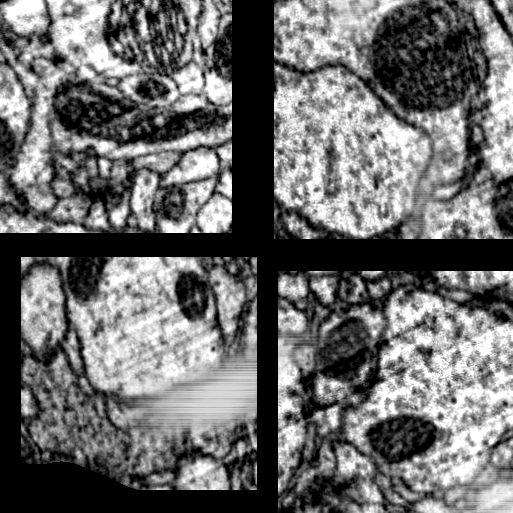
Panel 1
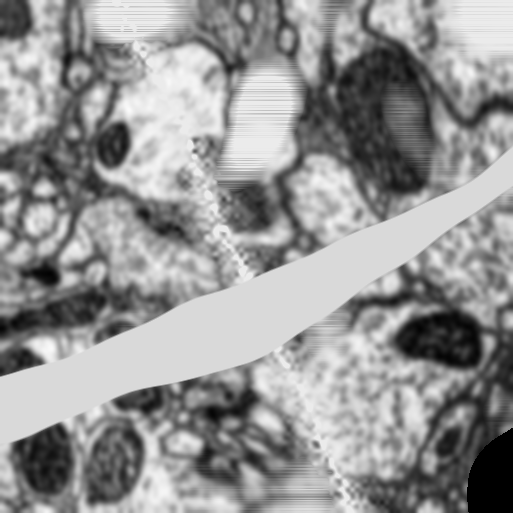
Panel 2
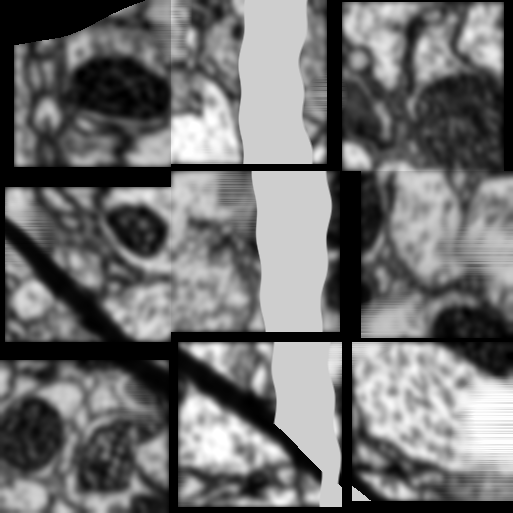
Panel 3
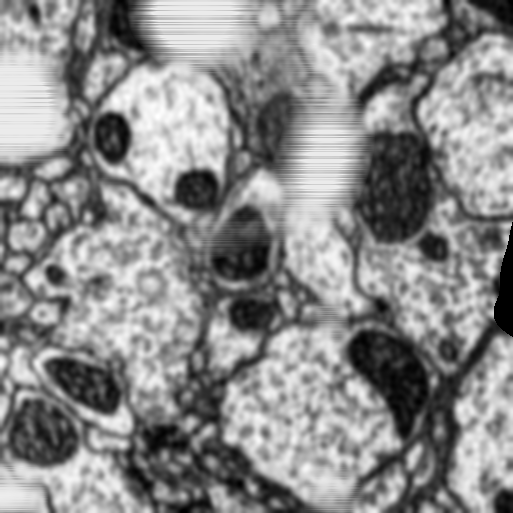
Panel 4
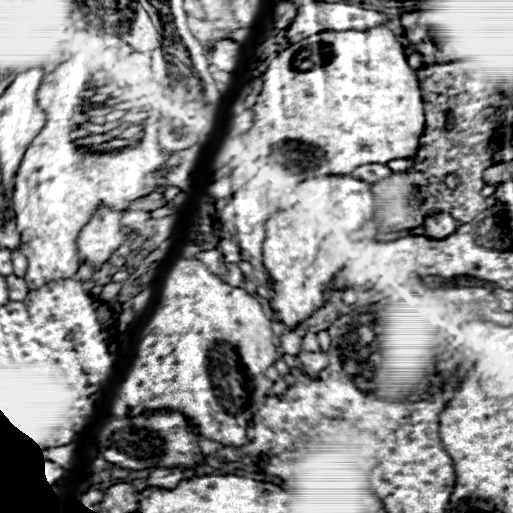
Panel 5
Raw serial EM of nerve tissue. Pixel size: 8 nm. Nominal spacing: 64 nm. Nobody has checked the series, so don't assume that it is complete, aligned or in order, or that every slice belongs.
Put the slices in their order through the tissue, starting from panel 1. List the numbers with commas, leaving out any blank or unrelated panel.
1, 5, 2, 3, 4

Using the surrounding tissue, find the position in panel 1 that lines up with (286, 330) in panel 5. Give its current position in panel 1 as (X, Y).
(446, 505)

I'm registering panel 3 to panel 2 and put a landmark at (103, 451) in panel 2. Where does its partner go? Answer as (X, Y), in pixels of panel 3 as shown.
(106, 437)

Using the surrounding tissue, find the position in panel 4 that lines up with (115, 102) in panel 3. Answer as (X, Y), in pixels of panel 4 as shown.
(130, 29)

